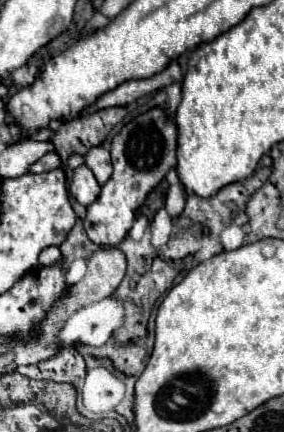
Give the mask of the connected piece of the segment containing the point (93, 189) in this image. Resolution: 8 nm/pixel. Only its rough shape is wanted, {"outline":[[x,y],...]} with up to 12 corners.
{"outline":[[88,166],[70,176],[70,192],[82,206],[98,198],[100,184]]}

